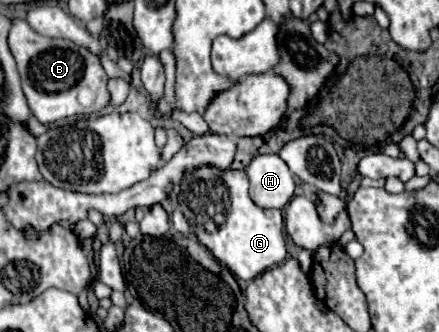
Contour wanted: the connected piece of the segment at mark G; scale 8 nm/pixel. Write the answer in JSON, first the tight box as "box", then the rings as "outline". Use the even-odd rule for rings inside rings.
{"box":[178,165,284,281],"outline":[[[204,165],[186,171],[180,181],[178,203],[196,239],[236,277],[252,281],[266,269],[284,263],[284,217],[280,209],[262,209],[250,199],[248,175],[244,169],[218,169]]]}

